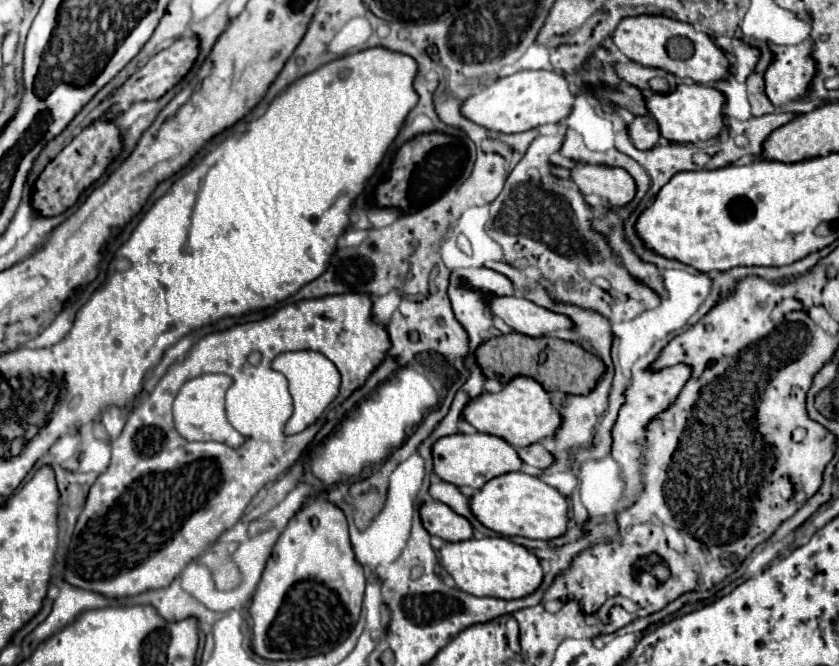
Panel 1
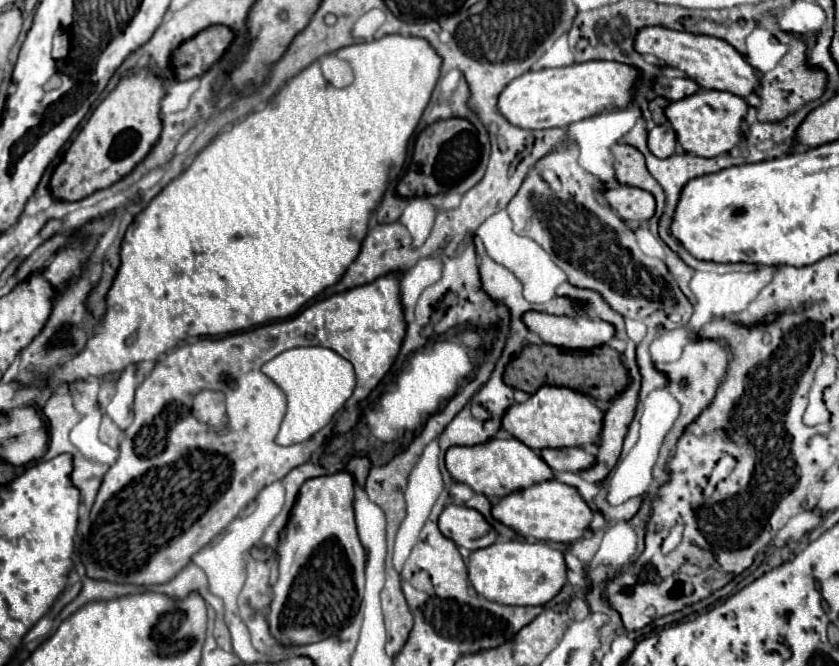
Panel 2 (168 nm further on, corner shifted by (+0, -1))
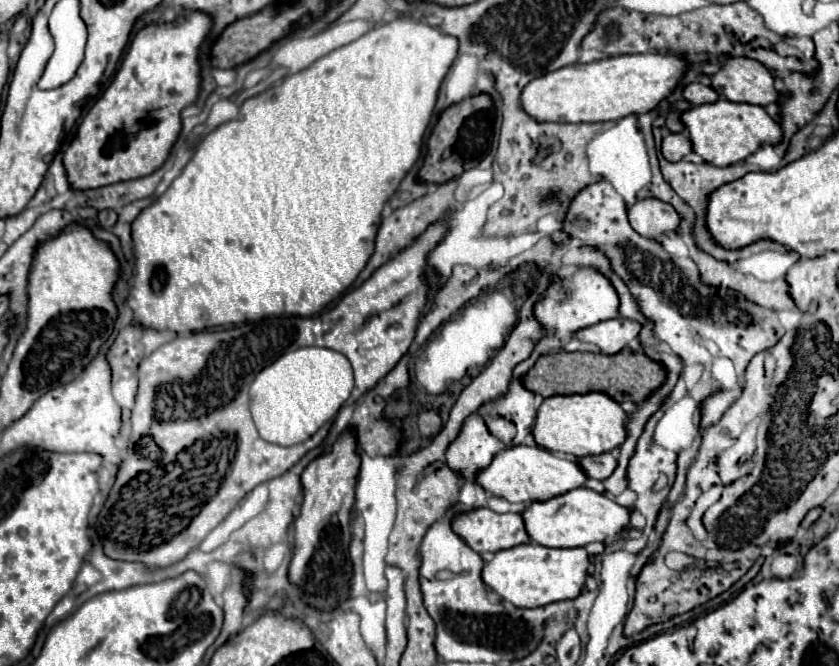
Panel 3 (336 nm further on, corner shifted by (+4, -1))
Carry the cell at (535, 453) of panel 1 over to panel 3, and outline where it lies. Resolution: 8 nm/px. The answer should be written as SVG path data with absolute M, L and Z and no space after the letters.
M599 453L597 457L581 457L577 459L577 465L581 465L581 469L585 469L585 475L591 479L607 479L617 461L611 453Z

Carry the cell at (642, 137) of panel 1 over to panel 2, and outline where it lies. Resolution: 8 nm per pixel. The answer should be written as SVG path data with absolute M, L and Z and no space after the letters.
M669 123L657 125L649 131L649 149L659 159L671 157L675 153L675 143L677 143L677 135L673 127L669 127Z

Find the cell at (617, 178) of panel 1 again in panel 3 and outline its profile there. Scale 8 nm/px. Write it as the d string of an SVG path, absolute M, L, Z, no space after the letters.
M637 199L627 207L627 217L631 227L649 239L661 233L671 233L679 225L675 209L659 199Z

